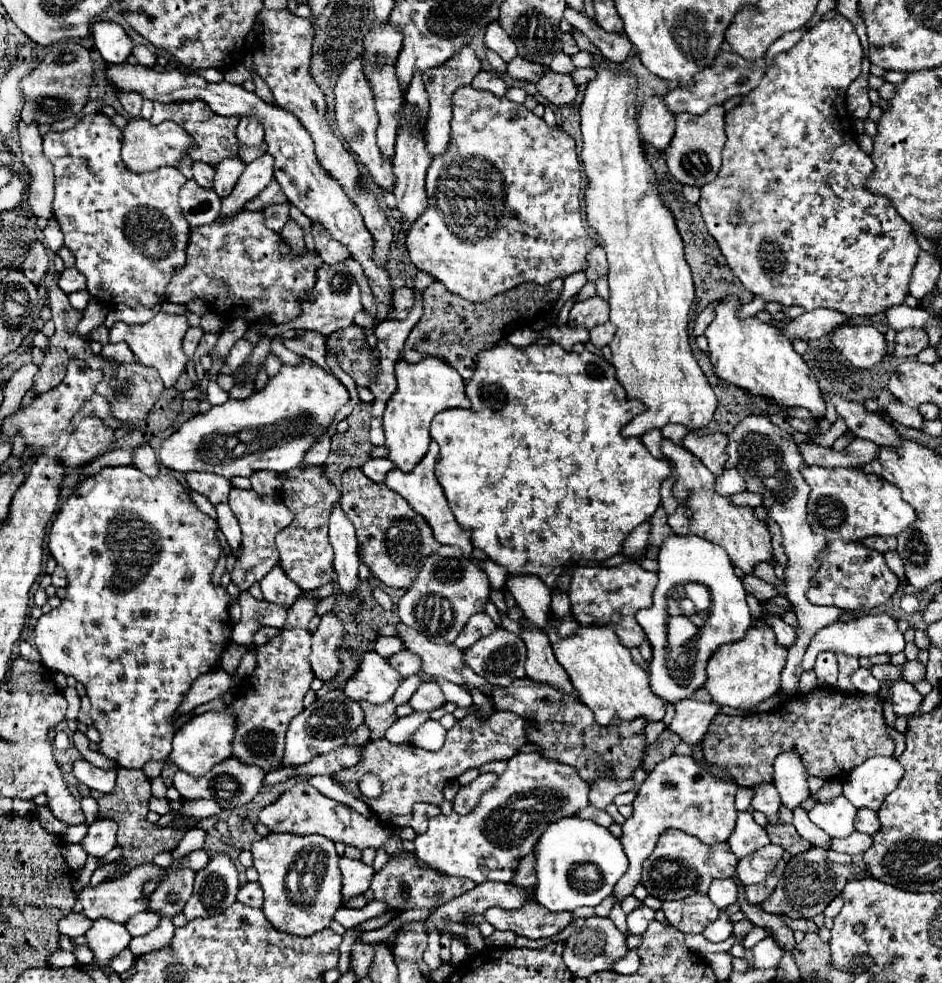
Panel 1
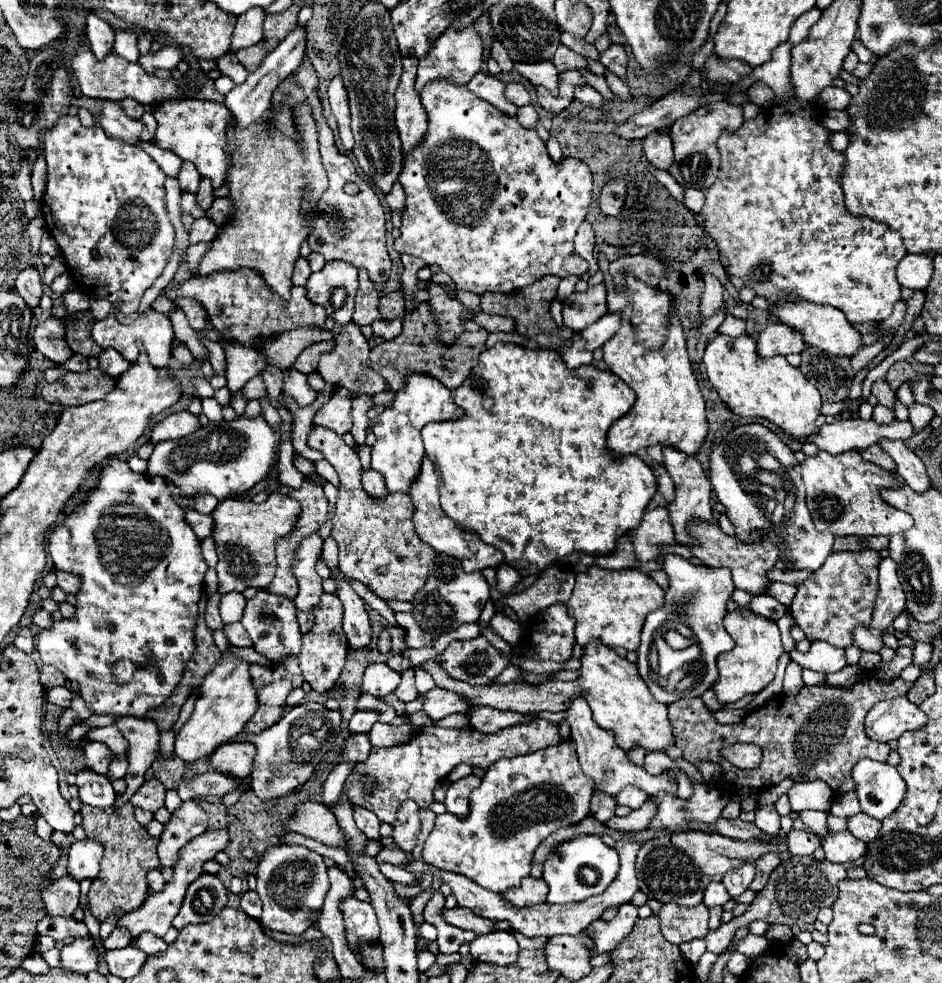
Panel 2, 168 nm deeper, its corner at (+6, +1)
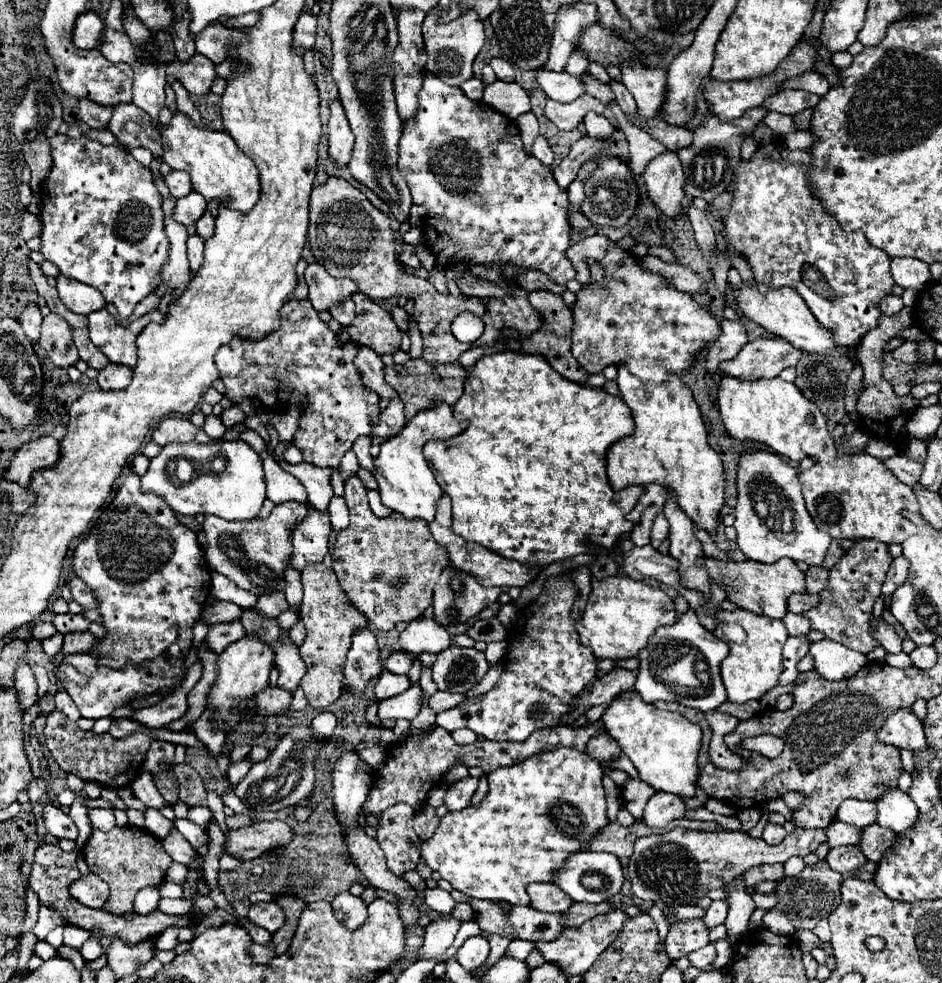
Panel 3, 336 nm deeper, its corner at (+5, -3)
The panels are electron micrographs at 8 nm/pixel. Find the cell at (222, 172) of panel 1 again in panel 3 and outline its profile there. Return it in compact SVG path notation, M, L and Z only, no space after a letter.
M191 192L191 194L177 200L173 216L175 216L177 222L189 226L189 224L195 224L203 216L205 210L207 210L205 198L201 198L199 192Z

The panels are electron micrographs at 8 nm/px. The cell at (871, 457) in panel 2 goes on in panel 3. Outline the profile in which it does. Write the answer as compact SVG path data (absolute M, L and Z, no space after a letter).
M901 454L883 460L883 464L885 464L901 482L905 482L905 484L909 484L909 486L913 486L913 484L919 480L921 468L923 468L921 464L917 464L917 462L913 462L913 460L907 460L907 458L901 456Z

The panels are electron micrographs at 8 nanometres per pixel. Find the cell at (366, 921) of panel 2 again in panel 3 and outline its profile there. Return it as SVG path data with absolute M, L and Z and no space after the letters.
M343 892L343 894L337 894L331 902L333 906L333 912L337 916L337 920L345 926L345 928L361 928L365 922L367 922L367 906L365 902L359 900L359 896L353 896L349 892Z

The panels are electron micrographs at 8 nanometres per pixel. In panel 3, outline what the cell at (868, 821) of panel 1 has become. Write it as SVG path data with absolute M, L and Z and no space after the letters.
M869 824L869 826L863 828L863 832L861 832L861 842L859 842L859 846L861 846L863 854L865 854L869 860L877 862L877 860L881 860L885 848L889 848L889 842L893 842L893 836L897 836L893 830L883 828L883 826L879 826L879 824Z

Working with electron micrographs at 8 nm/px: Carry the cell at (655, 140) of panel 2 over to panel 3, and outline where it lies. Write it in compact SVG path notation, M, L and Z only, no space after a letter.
M667 150L659 156L655 156L643 172L643 180L649 192L649 198L667 214L675 216L683 210L683 184L685 174L681 168L681 162L677 160L677 154Z

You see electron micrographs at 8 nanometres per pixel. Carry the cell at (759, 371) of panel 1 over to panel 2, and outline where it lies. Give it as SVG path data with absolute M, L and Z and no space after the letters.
M718 334L706 346L704 356L706 374L730 412L738 414L740 418L766 418L796 440L818 432L814 422L820 416L820 392L798 368L790 366L784 356L774 356L770 360L760 358L756 354L754 338L730 338L722 334Z

